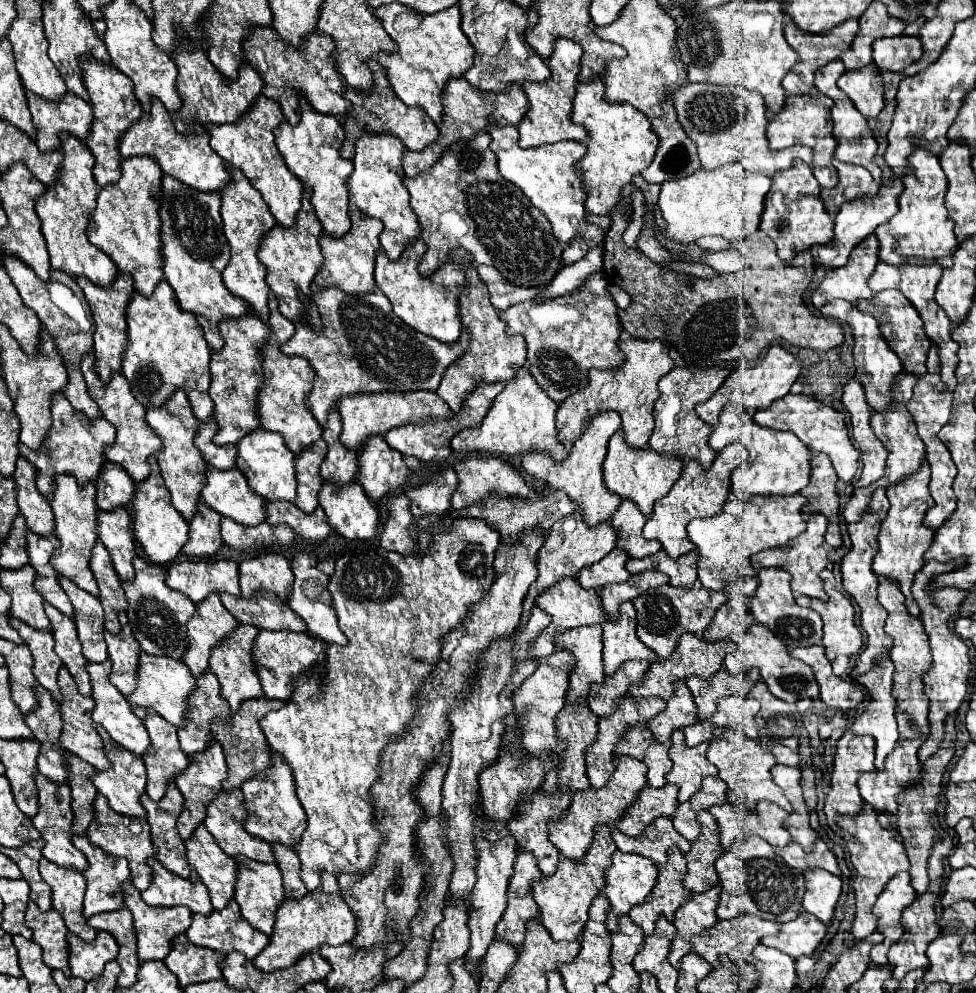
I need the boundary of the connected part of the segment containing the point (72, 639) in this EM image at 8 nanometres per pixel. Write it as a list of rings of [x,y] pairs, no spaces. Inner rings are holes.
[[[44,602],[46,614],[50,618],[52,624],[52,634],[56,640],[56,654],[62,658],[64,666],[70,670],[74,682],[78,684],[78,690],[82,696],[92,698],[92,684],[90,684],[90,676],[86,672],[86,658],[82,654],[80,648],[80,640],[76,636],[76,626],[70,618],[66,618],[64,614],[60,614],[58,610],[54,610],[54,606],[50,606],[48,602]]]

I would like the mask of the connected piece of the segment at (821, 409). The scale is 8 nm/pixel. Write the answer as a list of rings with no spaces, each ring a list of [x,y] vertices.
[[[786,394],[784,398],[772,402],[770,408],[760,410],[754,414],[754,422],[758,426],[764,428],[780,428],[780,430],[790,430],[794,432],[812,452],[824,452],[830,456],[832,466],[838,474],[838,478],[842,482],[852,482],[852,478],[856,476],[858,470],[858,458],[860,452],[852,446],[850,436],[848,436],[848,428],[844,422],[844,414],[836,412],[834,408],[822,404],[820,400],[816,400],[814,396],[806,396],[806,394]]]

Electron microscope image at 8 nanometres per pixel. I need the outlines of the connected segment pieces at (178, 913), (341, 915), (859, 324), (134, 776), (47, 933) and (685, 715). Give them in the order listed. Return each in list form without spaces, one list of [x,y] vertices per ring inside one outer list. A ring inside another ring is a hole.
[[[126,882],[126,886],[122,886],[122,890],[124,890],[124,898],[126,898],[126,908],[134,916],[134,928],[136,928],[136,936],[138,936],[138,958],[140,958],[140,962],[164,960],[170,954],[172,946],[174,946],[172,944],[174,936],[176,934],[184,934],[186,928],[190,928],[192,912],[182,908],[182,906],[152,908],[140,898],[140,892],[134,888],[132,882]]]
[[[320,874],[320,886],[314,892],[308,892],[302,900],[284,900],[276,912],[276,926],[274,934],[270,936],[270,946],[262,950],[262,954],[254,960],[254,966],[260,972],[276,972],[294,966],[306,952],[318,950],[320,946],[340,946],[350,942],[358,934],[356,916],[344,902],[336,876],[334,874]]]
[[[830,302],[820,312],[822,312],[822,316],[830,316],[840,322],[846,322],[852,328],[854,366],[856,366],[854,378],[864,386],[868,406],[876,412],[886,410],[892,402],[892,384],[894,384],[894,378],[898,376],[898,372],[902,370],[902,364],[900,364],[900,358],[886,346],[884,338],[878,334],[878,320],[870,318],[870,314],[858,312],[858,308],[852,306],[850,302]]]
[[[96,726],[96,730],[102,736],[104,752],[106,752],[108,760],[112,762],[110,770],[94,774],[92,782],[94,782],[96,790],[108,798],[108,804],[114,812],[128,816],[128,818],[146,818],[146,810],[140,804],[140,796],[146,792],[146,766],[144,766],[142,758],[134,758],[134,754],[130,754],[128,750],[122,750],[122,746],[118,746],[110,738],[110,734],[106,734],[106,730],[102,730],[102,726]]]
[[[28,902],[26,924],[34,932],[32,940],[42,946],[44,964],[52,970],[60,968],[66,976],[72,976],[68,966],[68,928],[56,910],[40,912],[34,902]]]
[[[674,682],[674,694],[666,702],[666,710],[648,722],[656,742],[670,740],[674,730],[682,730],[698,722],[698,708],[684,682]]]

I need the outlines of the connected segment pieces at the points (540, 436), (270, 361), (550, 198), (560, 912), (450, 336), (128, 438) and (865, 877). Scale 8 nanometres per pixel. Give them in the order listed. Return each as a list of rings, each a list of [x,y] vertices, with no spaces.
[[[522,368],[518,372],[518,380],[506,382],[504,392],[498,394],[494,400],[490,412],[486,414],[480,428],[466,428],[460,434],[452,438],[452,450],[456,454],[466,452],[490,452],[494,456],[520,456],[528,452],[548,452],[554,462],[564,462],[568,456],[568,450],[558,442],[554,416],[556,416],[558,404],[544,394],[544,390],[538,386],[538,382],[532,378],[532,374]]]
[[[274,296],[270,298],[268,306],[270,306],[268,326],[272,328],[272,334],[262,348],[262,358],[264,358],[262,366],[264,366],[266,386],[262,388],[262,394],[260,394],[258,416],[260,416],[262,428],[270,430],[270,432],[278,432],[284,438],[286,446],[298,456],[298,454],[302,454],[302,450],[306,450],[306,446],[310,446],[322,438],[322,426],[318,426],[316,418],[312,416],[312,412],[306,404],[306,396],[314,388],[316,372],[312,370],[312,366],[304,358],[286,356],[282,352],[282,344],[294,336],[296,326],[278,312],[278,302]]]
[[[490,126],[490,136],[492,136],[492,150],[498,156],[498,170],[504,180],[514,182],[526,198],[530,198],[532,206],[536,206],[552,224],[552,234],[568,246],[574,238],[584,238],[592,246],[602,246],[604,242],[604,230],[596,224],[590,224],[586,220],[586,190],[582,184],[580,170],[576,164],[584,158],[586,154],[586,144],[582,142],[570,142],[562,140],[556,144],[546,144],[540,148],[528,148],[522,150],[518,146],[518,130],[514,126]]]
[[[598,826],[598,830],[594,832],[594,842],[590,846],[590,852],[586,854],[586,862],[566,862],[566,858],[560,858],[556,874],[550,878],[540,878],[534,884],[532,896],[540,906],[540,922],[550,932],[554,942],[580,940],[582,928],[588,922],[588,908],[606,884],[604,872],[612,864],[614,850],[616,844],[610,836],[610,830],[606,826]]]
[[[418,240],[418,242],[412,242],[396,262],[390,262],[386,254],[382,254],[382,248],[380,248],[376,256],[376,270],[374,270],[376,286],[392,302],[394,314],[402,318],[410,328],[430,338],[436,338],[444,344],[456,344],[462,330],[462,322],[458,314],[458,298],[466,286],[466,270],[456,264],[450,264],[438,270],[438,274],[432,274],[430,278],[422,278],[418,274],[418,264],[424,252],[426,252],[426,244]]]
[[[86,354],[82,358],[82,374],[84,374],[84,380],[88,384],[88,394],[96,400],[96,404],[100,406],[104,418],[112,426],[116,426],[116,430],[118,430],[114,446],[110,446],[110,450],[106,450],[106,458],[110,462],[122,466],[136,482],[146,480],[148,474],[150,474],[148,458],[162,450],[160,438],[154,434],[154,430],[146,422],[146,408],[142,404],[138,404],[136,398],[130,394],[130,386],[128,386],[126,378],[122,374],[114,374],[112,382],[108,382],[108,384],[104,384],[98,378],[98,374],[94,372],[94,354]]]
[[[864,806],[864,814],[858,814],[856,818],[844,818],[844,816],[838,818],[838,826],[856,838],[856,842],[848,842],[848,840],[844,840],[844,842],[848,846],[850,860],[856,868],[856,880],[854,880],[856,918],[854,918],[852,934],[856,940],[864,940],[866,936],[876,932],[876,926],[878,926],[878,918],[872,912],[878,896],[882,894],[882,890],[886,888],[890,878],[894,878],[894,874],[898,874],[898,872],[908,870],[910,864],[904,854],[904,846],[894,842],[892,834],[880,826],[880,822],[876,820],[876,814],[874,814],[874,810],[870,810],[870,806]]]

